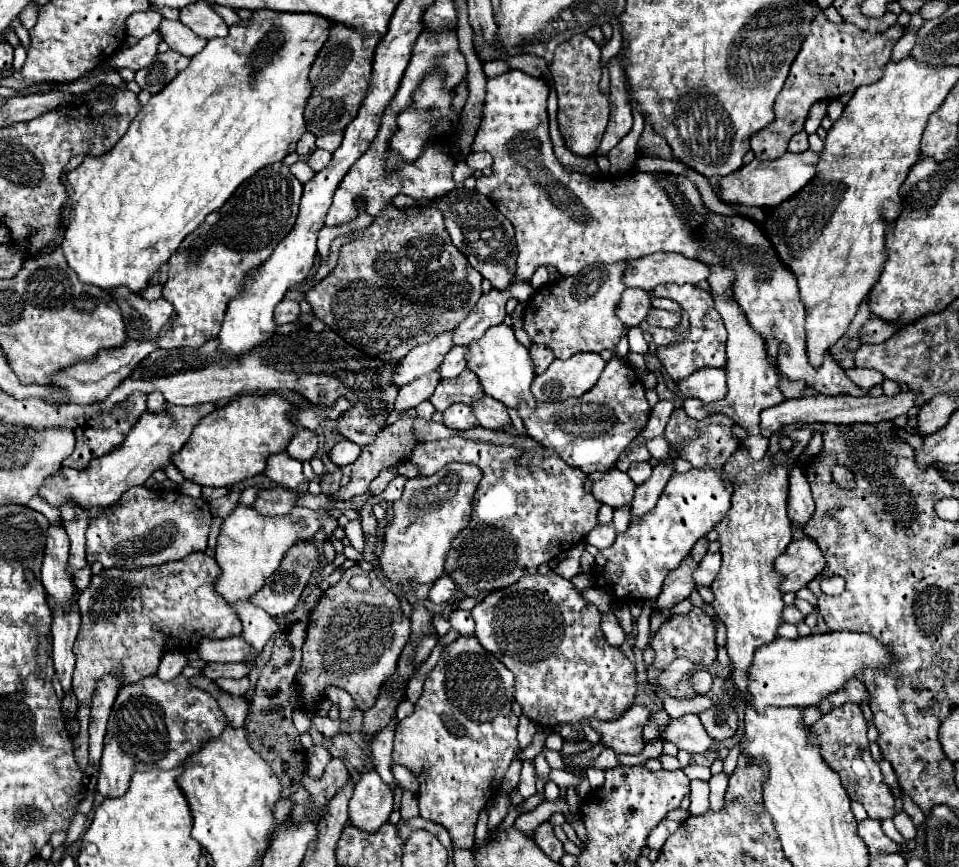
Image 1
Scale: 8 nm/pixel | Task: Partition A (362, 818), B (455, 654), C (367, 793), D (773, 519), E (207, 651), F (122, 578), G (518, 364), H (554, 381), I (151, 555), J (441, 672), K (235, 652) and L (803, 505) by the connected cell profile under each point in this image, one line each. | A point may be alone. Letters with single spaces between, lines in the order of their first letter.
A C
B J
D
E K
F
G
H
I
L

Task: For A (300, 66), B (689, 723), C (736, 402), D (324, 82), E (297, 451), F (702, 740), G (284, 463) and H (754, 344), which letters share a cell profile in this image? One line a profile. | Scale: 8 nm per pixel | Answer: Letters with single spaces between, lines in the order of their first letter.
A
B F
C H
D
E
G

